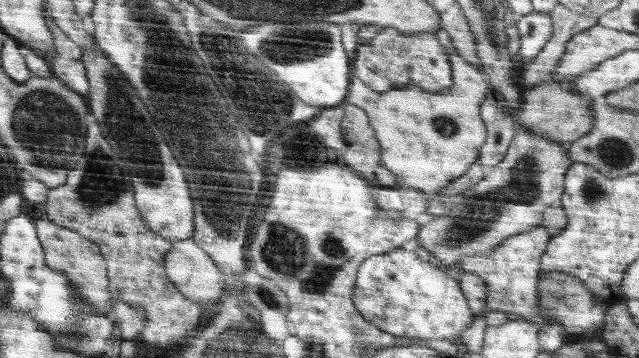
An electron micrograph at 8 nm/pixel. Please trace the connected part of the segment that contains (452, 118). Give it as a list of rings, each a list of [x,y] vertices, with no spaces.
[[[443,28],[436,33],[440,45],[448,54],[452,64],[452,86],[435,93],[426,92],[417,86],[405,86],[389,91],[378,92],[365,85],[360,78],[353,76],[347,102],[363,109],[368,115],[368,121],[375,130],[376,137],[381,139],[381,153],[385,153],[385,167],[397,177],[399,187],[415,187],[429,195],[431,201],[440,197],[439,189],[464,175],[472,164],[480,157],[480,149],[487,139],[487,127],[480,116],[482,101],[495,88],[487,77],[476,66],[465,61],[457,54],[456,45],[452,37]]]

